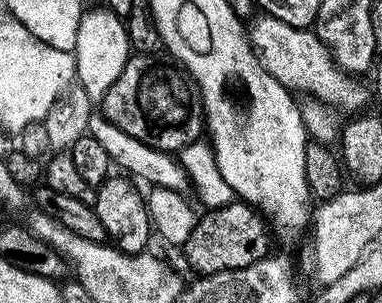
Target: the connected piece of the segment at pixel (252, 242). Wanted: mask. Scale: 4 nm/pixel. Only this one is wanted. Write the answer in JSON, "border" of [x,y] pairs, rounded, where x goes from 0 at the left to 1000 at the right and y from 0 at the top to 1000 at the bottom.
{"border":[[[610,660],[581,683],[542,690],[531,706],[531,719],[526,710],[510,729],[503,779],[492,779],[482,815],[487,865],[510,891],[510,908],[537,911],[618,884],[649,884],[709,835],[709,749],[699,723],[649,670]]]}

